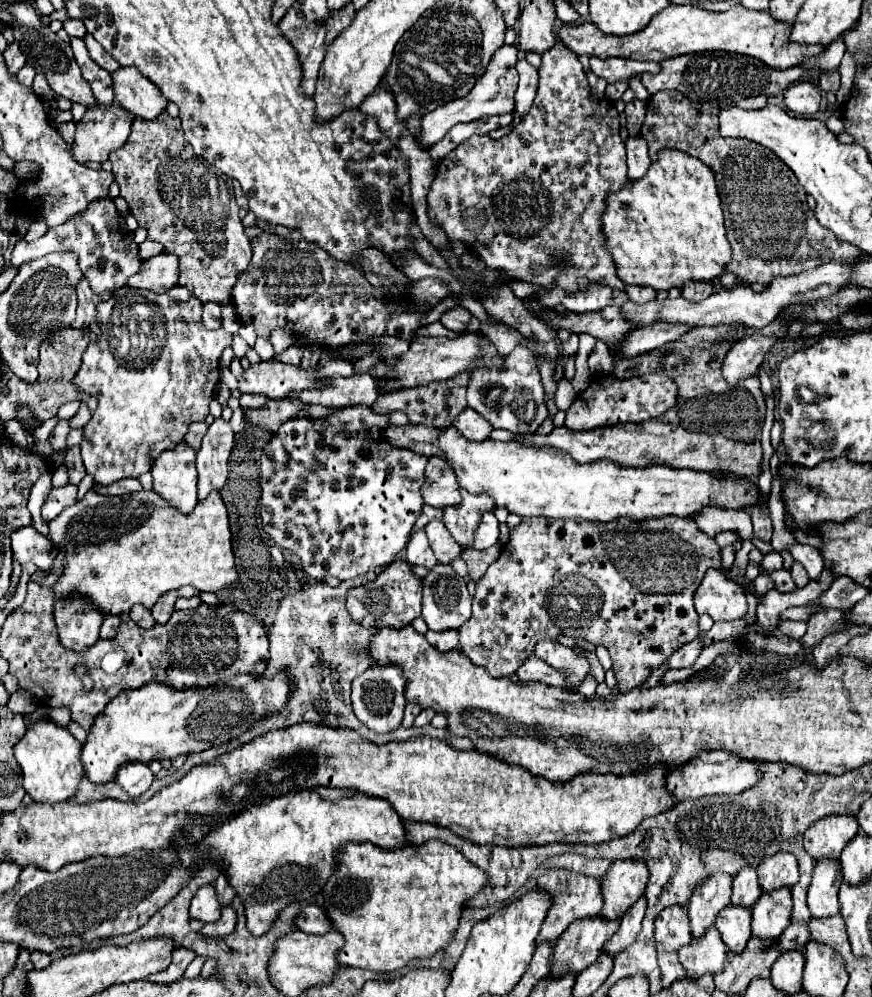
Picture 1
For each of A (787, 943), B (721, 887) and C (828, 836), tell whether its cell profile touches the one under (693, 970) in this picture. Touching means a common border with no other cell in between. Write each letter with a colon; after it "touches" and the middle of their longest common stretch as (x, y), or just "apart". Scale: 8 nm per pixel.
A: apart
B: touches (704, 932)
C: apart

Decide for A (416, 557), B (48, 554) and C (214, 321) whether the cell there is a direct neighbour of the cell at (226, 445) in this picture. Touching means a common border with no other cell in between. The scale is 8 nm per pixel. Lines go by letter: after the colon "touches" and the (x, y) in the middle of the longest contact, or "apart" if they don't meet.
A: apart
B: apart
C: apart

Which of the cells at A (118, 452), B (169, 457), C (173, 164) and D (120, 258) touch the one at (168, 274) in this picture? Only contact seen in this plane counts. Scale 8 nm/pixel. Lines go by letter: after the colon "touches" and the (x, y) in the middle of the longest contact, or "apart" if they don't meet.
A: touches (144, 290)
B: apart
C: touches (177, 263)
D: touches (133, 273)

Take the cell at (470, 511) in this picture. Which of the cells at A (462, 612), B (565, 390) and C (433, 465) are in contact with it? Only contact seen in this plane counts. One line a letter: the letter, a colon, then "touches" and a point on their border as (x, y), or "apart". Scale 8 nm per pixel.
A: apart
B: apart
C: touches (457, 503)

